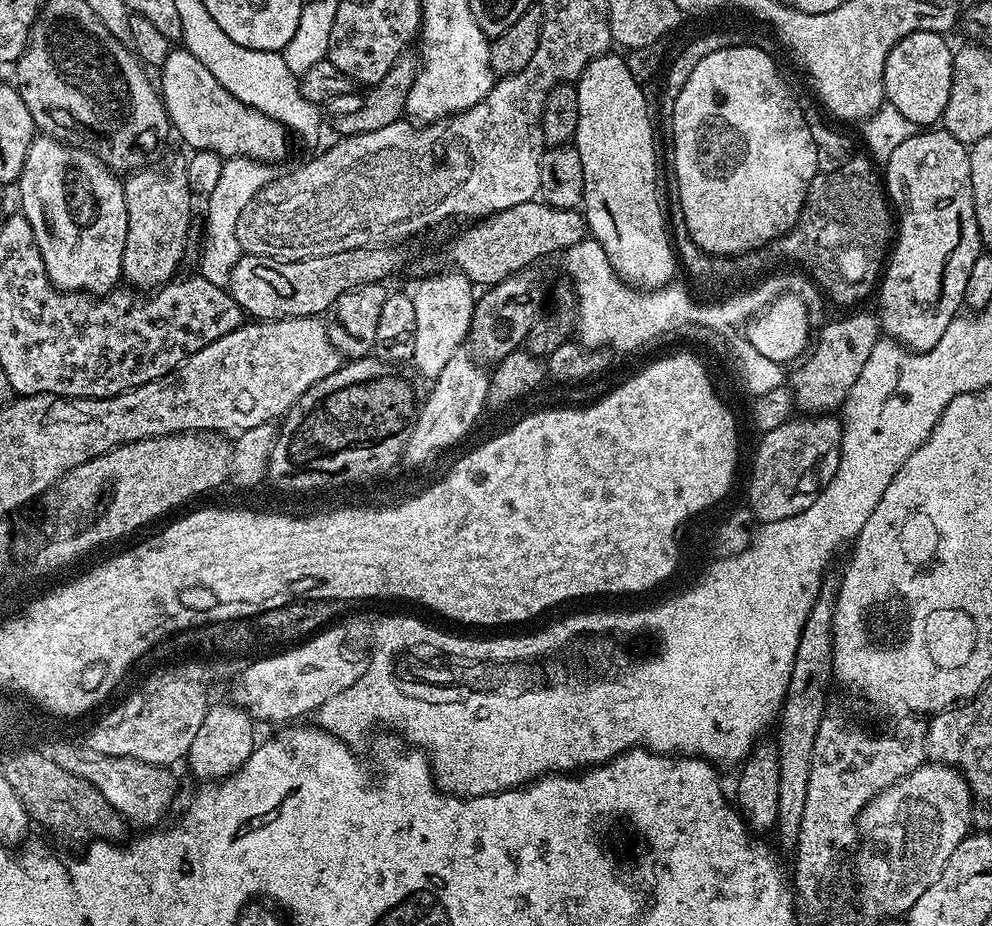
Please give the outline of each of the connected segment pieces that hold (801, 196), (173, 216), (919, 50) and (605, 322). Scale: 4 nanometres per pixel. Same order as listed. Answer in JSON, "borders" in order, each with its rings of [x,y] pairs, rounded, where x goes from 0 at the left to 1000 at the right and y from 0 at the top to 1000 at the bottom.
{"borders":[[[[743,45],[738,52],[720,54],[720,58],[712,58],[712,63],[704,67],[700,80],[696,80],[692,93],[688,93],[688,102],[683,102],[683,106],[676,109],[675,117],[677,117],[677,181],[681,185],[680,215],[692,235],[692,248],[696,257],[700,257],[706,271],[714,273],[715,276],[742,276],[752,271],[760,271],[778,258],[792,254],[801,244],[818,194],[825,187],[823,180],[825,166],[821,150],[817,147],[817,139],[813,136],[809,120],[798,104],[794,105],[794,99],[790,96],[785,80],[782,79],[781,67],[768,53],[750,45]]],[[[177,168],[158,181],[146,179],[124,195],[127,214],[127,270],[123,270],[123,298],[138,313],[156,313],[178,297],[177,288],[190,263],[196,208],[190,200],[186,170]]],[[[922,35],[909,41],[900,50],[893,63],[891,72],[891,107],[905,119],[912,127],[924,136],[940,136],[951,126],[954,110],[958,110],[958,89],[960,87],[961,49],[952,44],[953,40],[946,35]]],[[[596,257],[584,259],[579,266],[575,266],[567,273],[567,281],[569,281],[569,294],[572,301],[577,308],[577,312],[581,315],[581,359],[583,360],[584,370],[588,371],[590,376],[611,376],[614,375],[625,380],[637,380],[640,376],[644,377],[649,374],[649,363],[657,363],[657,359],[665,360],[665,354],[672,354],[673,350],[681,350],[681,346],[690,346],[690,321],[694,317],[689,310],[670,309],[668,311],[658,311],[656,313],[646,313],[636,307],[631,307],[629,302],[622,296],[615,287],[615,279],[611,279],[611,270],[607,270],[607,266],[603,260]]]]}

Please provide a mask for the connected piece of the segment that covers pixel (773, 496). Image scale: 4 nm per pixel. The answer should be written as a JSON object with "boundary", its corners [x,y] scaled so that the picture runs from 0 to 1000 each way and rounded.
{"boundary":[[[810,447],[805,451],[796,452],[765,472],[752,527],[752,544],[767,565],[808,555],[845,508],[849,482],[848,450],[843,447]]]}

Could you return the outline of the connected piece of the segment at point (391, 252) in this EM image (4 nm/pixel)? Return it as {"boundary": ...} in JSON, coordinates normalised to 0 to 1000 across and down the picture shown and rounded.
{"boundary":[[[380,266],[345,270],[345,274],[329,274],[325,279],[296,283],[243,275],[242,282],[230,297],[228,311],[242,334],[259,347],[291,346],[301,341],[322,342],[334,334],[341,317],[349,317],[349,313],[357,313],[357,309],[390,303],[390,298],[397,297],[407,285],[407,272],[403,268],[406,267]]]}

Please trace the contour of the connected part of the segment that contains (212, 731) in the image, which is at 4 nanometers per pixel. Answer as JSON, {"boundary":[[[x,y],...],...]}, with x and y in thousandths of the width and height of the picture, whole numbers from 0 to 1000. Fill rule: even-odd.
{"boundary":[[[215,759],[193,802],[188,817],[190,829],[202,844],[221,844],[238,835],[258,809],[259,783],[253,772],[241,759]],[[258,785],[258,786],[257,786]]]}

